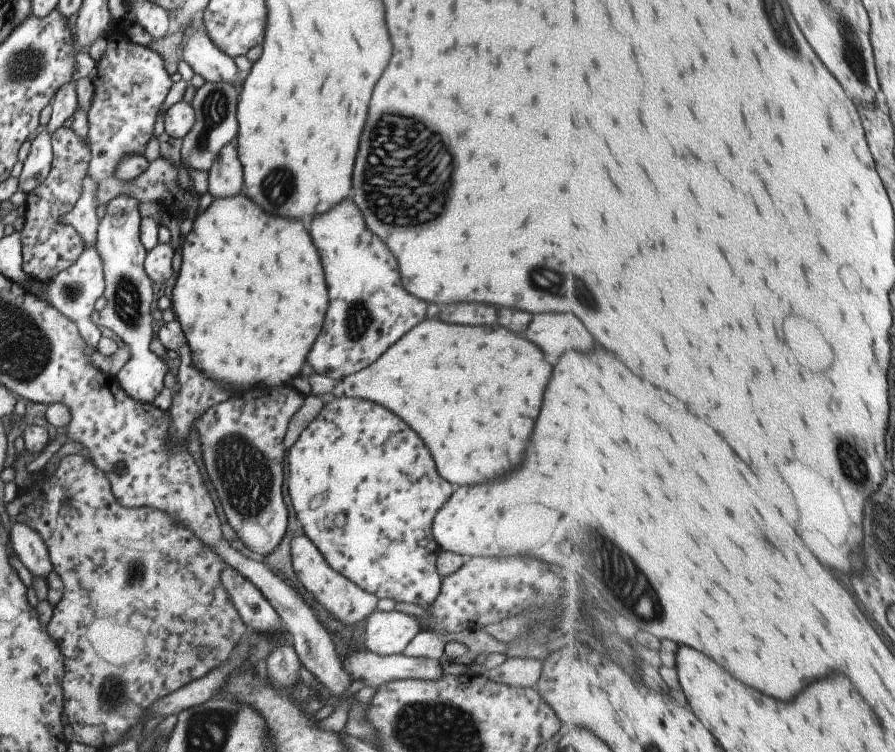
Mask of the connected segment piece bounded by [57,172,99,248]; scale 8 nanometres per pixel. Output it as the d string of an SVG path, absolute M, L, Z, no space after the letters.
M89 172L78 179L77 198L73 208L64 215L64 219L57 219L59 224L71 226L83 242L83 248L89 248L95 241L99 219L96 216L97 202L95 202L97 182L89 178Z

